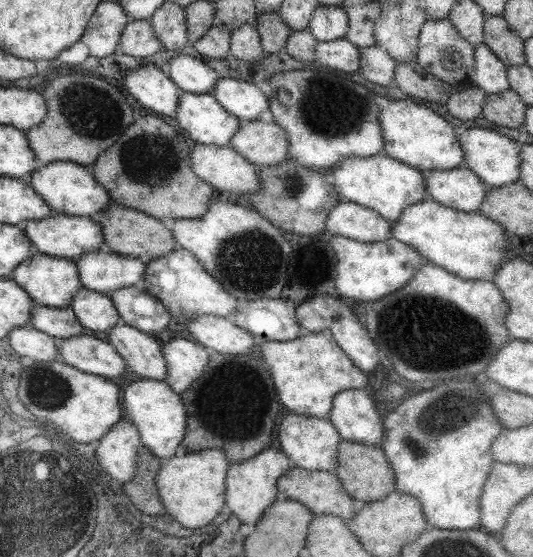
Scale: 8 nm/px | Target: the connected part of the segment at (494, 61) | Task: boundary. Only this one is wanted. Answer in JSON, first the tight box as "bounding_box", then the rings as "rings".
{"bounding_box":[472,43,508,95],"rings":[[[483,43],[472,45],[474,50],[473,62],[473,86],[481,89],[485,95],[489,93],[503,92],[508,89],[505,66]]]}

